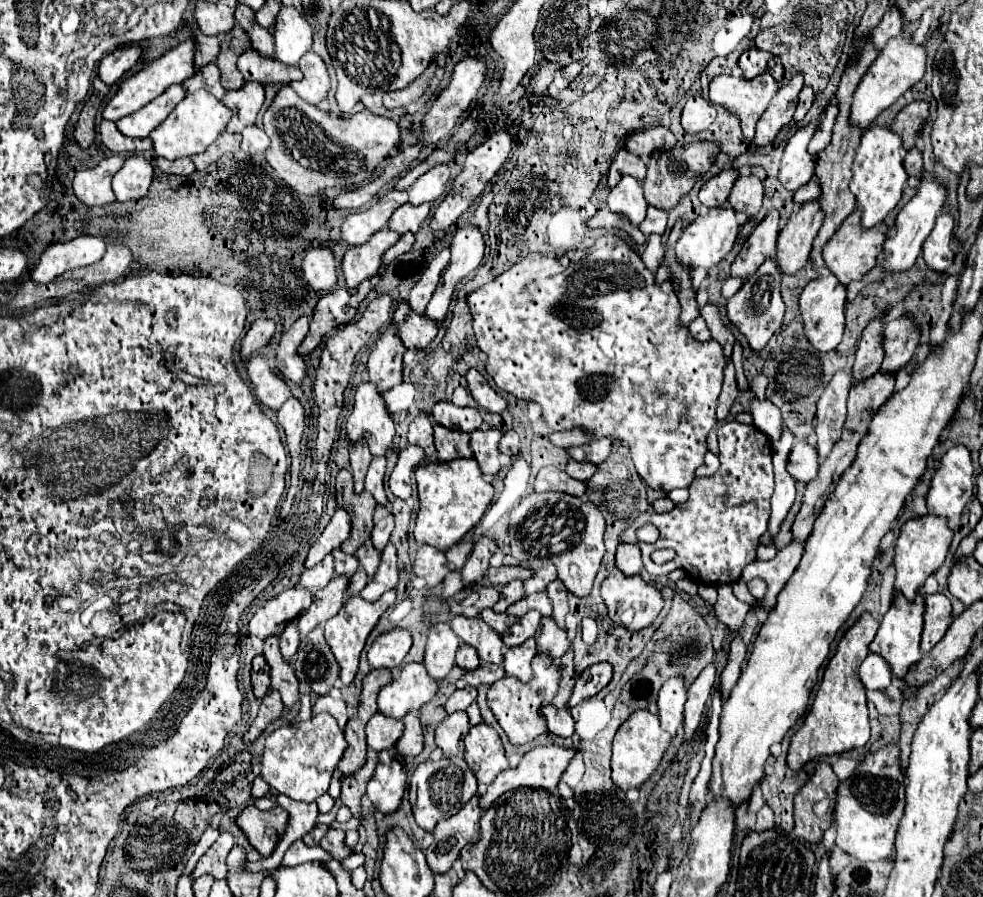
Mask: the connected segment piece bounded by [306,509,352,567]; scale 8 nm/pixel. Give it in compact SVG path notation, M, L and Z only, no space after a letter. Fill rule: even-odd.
M336 509L336 513L332 515L328 527L322 531L322 535L318 537L318 541L312 543L312 547L308 551L306 567L314 567L328 553L332 553L336 547L340 547L348 539L350 529L352 529L350 515L346 515L346 511L342 511L342 509Z

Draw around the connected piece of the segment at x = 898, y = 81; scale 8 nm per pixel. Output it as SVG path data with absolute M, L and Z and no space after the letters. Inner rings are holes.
M894 37L886 47L880 51L876 61L870 65L868 73L862 77L852 103L852 115L850 121L856 123L860 129L866 129L876 115L880 115L884 109L888 109L898 97L904 95L912 85L916 85L924 77L926 69L926 49L922 45L916 45L912 39L906 37Z

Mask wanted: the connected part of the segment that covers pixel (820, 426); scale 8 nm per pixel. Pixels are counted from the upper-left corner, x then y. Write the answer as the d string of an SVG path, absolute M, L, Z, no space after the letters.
M842 369L834 373L832 381L828 383L826 391L818 401L816 435L818 435L818 453L822 459L828 457L834 443L838 441L838 435L846 419L846 399L852 385L854 381L850 369Z

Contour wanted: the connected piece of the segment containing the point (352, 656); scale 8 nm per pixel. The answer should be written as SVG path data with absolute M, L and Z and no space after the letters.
M392 589L392 591L386 591L386 593L384 593L378 601L374 601L374 603L366 603L366 599L362 599L360 595L352 595L352 597L346 599L346 603L344 603L344 607L338 611L338 615L334 615L332 619L326 621L326 627L324 627L324 631L326 631L326 643L330 645L334 657L336 657L338 663L340 663L340 679L342 679L344 685L350 685L350 683L354 681L354 675L356 675L356 671L358 671L358 657L360 657L360 651L362 651L364 643L366 643L366 637L368 637L368 633L374 629L374 625L378 623L380 615L382 615L390 605L394 605L394 601L396 601L396 591L394 591L394 589Z

